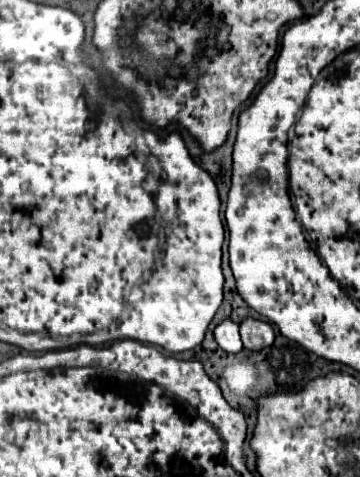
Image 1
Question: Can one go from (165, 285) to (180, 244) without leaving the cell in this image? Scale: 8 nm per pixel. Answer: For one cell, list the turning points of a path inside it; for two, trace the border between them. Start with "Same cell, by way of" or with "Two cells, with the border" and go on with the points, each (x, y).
Same cell, by way of (170, 264)

